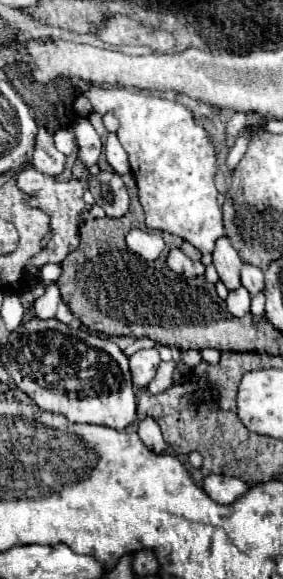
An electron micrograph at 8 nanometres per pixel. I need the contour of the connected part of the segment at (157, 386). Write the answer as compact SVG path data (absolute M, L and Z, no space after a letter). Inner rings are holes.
M175 360L161 362L159 368L157 368L155 378L151 380L151 384L149 384L147 388L149 388L151 392L155 392L155 394L167 390L167 388L171 386L171 382L173 382L173 374L175 374L175 370L177 370L177 362L175 362Z

